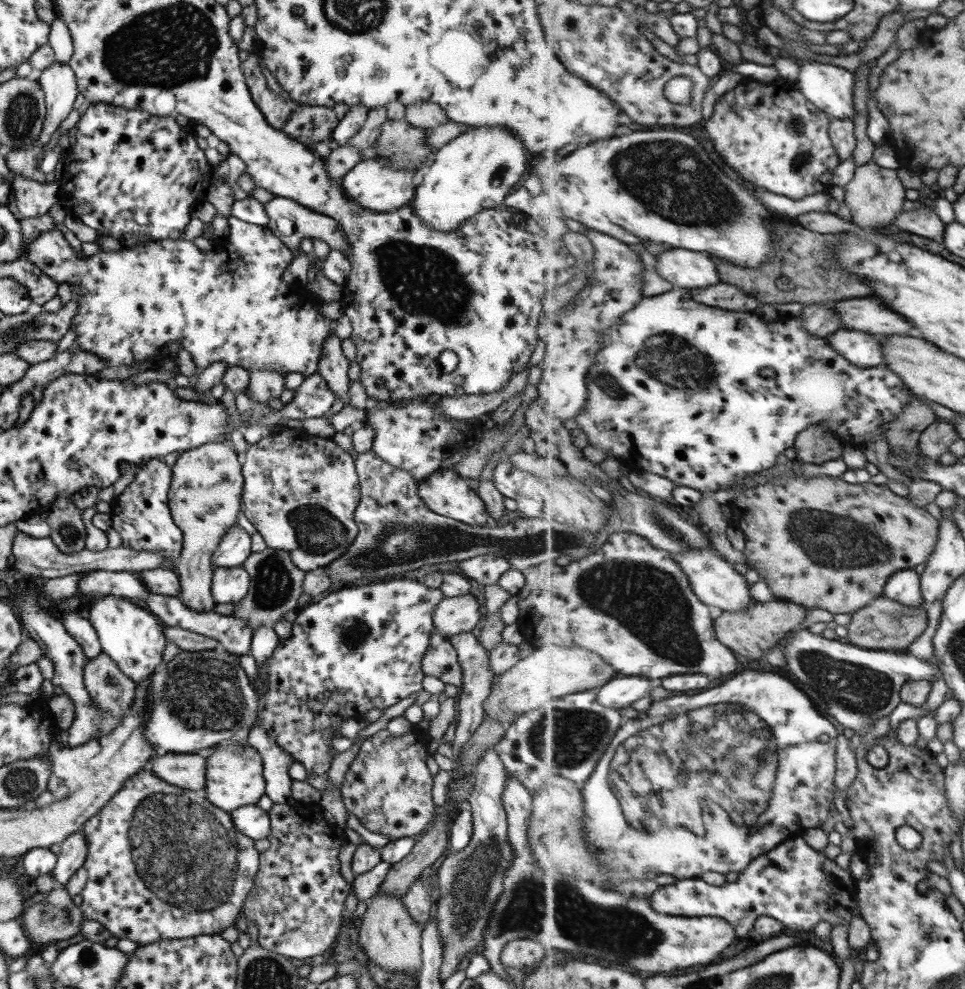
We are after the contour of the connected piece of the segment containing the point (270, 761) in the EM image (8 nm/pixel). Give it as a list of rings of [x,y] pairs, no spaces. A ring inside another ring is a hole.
[[[258,722],[249,728],[245,743],[252,746],[262,760],[261,773],[265,781],[265,796],[268,796],[273,804],[287,804],[291,801],[289,788],[293,781],[287,775],[287,769],[295,760],[288,752],[281,750],[276,742],[267,738],[266,732]]]

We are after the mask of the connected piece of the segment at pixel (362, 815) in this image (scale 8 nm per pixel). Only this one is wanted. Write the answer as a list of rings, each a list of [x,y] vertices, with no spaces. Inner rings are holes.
[[[385,729],[367,737],[359,745],[355,758],[344,774],[340,796],[347,813],[353,815],[359,825],[369,832],[385,835],[389,841],[417,837],[435,820],[438,810],[431,802],[432,776],[425,765],[425,758],[429,755],[425,751],[427,736],[427,731],[417,730],[403,736],[391,736]]]

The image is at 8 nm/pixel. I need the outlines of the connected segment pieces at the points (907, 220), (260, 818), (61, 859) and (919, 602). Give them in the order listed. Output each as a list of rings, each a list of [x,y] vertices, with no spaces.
[[[915,207],[911,211],[903,211],[895,222],[895,225],[906,232],[941,240],[943,242],[946,233],[946,224],[939,213],[931,207]]]
[[[256,805],[241,806],[230,811],[229,817],[232,818],[233,827],[253,841],[265,839],[271,832],[267,812]]]
[[[81,831],[73,832],[60,844],[59,854],[56,856],[55,867],[49,872],[56,887],[62,887],[69,878],[81,867],[85,860],[85,840]]]
[[[905,569],[891,576],[884,588],[883,596],[898,600],[909,608],[925,608],[925,600],[919,584],[920,574],[913,569]]]

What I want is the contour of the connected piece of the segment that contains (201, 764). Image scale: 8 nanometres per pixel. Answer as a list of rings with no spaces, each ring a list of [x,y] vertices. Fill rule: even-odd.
[[[203,748],[199,750],[199,755],[194,753],[181,754],[181,753],[163,753],[156,754],[149,762],[148,768],[150,771],[161,780],[164,780],[167,784],[172,784],[177,788],[202,791],[205,782],[205,760],[209,754],[211,754],[212,748]]]

